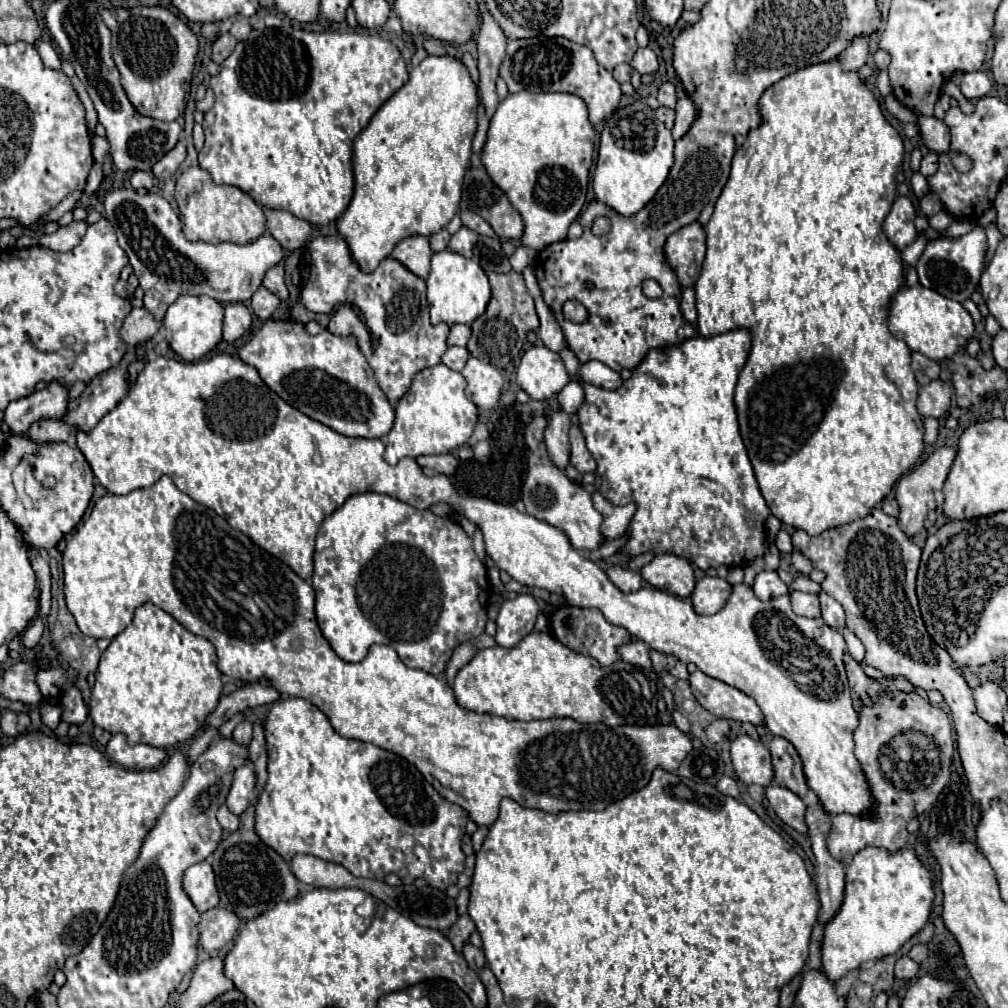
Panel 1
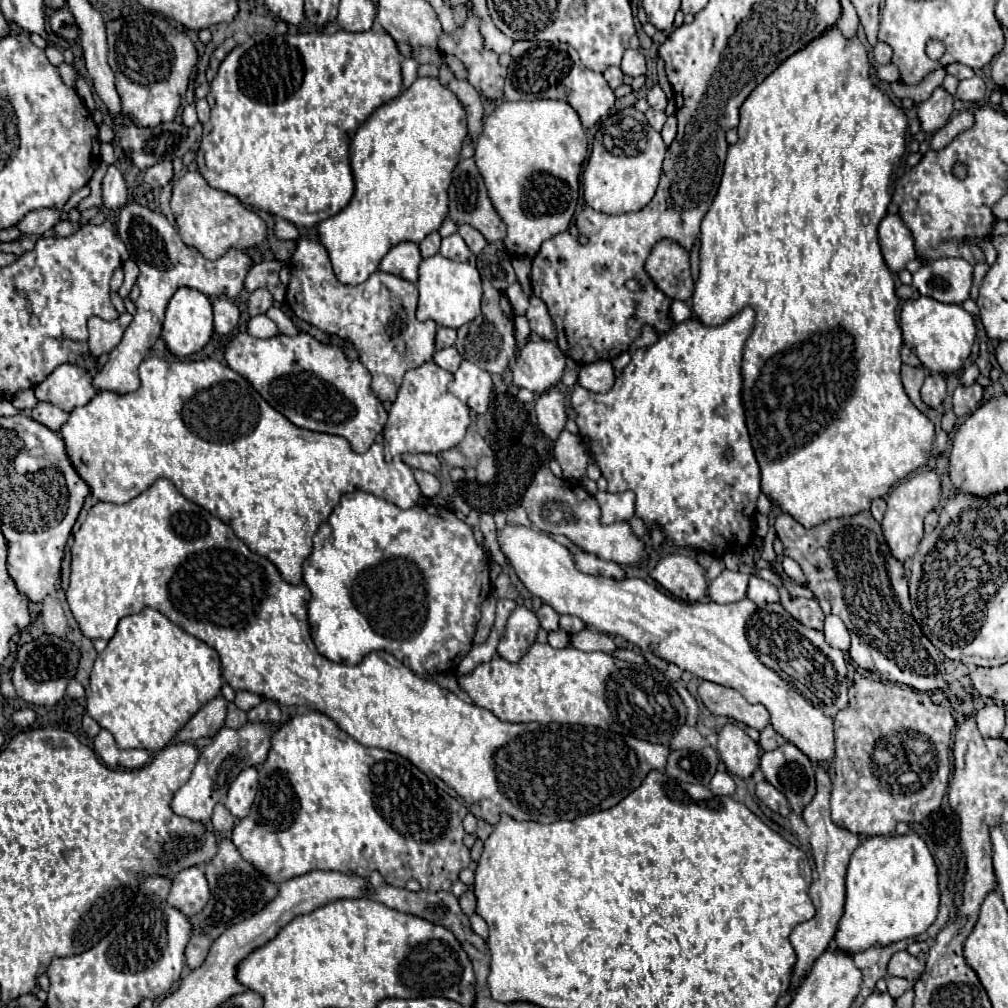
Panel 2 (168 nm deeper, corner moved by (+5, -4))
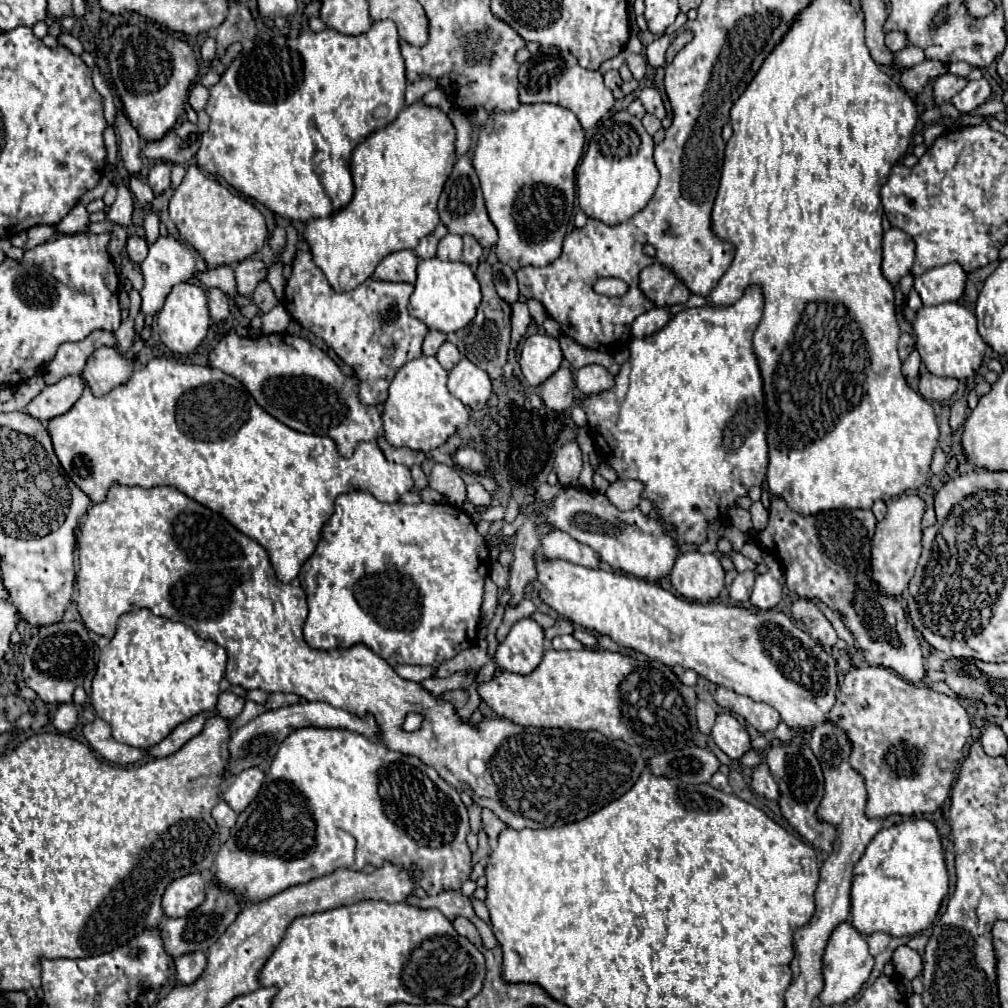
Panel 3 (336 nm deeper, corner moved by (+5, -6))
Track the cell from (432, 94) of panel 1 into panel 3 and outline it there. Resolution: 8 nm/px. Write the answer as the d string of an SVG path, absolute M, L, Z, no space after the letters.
M421 99L407 105L393 123L373 131L355 149L351 159L351 175L355 183L355 195L351 203L325 219L311 219L305 229L305 239L311 247L315 265L325 273L329 285L343 293L353 291L365 279L369 279L383 257L401 249L415 249L419 239L433 233L439 225L437 201L441 189L455 165L455 127L447 113L439 107L425 105Z

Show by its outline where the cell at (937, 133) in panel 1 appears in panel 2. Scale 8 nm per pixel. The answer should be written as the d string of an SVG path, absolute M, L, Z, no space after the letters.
M937 87L933 95L919 105L919 121L925 133L935 133L945 127L945 123L953 115L953 95L949 95L943 87Z

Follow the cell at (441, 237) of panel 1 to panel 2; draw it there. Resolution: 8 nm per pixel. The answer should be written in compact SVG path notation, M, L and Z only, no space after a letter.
M433 231L431 235L427 235L427 237L419 243L421 255L423 255L423 257L433 257L433 255L437 255L437 253L439 253L439 245L441 245L441 237L439 237L437 231Z

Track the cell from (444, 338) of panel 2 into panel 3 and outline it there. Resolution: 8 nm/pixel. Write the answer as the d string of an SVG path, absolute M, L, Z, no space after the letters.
M429 331L423 341L423 355L437 355L439 347L447 341L447 335L443 331Z

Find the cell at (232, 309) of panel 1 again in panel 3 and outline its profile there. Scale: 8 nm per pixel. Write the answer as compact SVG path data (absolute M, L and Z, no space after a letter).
M211 289L209 291L209 311L215 321L225 321L229 317L229 297L219 289Z

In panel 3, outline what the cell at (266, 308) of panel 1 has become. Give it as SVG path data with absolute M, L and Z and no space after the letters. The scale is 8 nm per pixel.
M261 281L259 285L257 285L257 289L255 289L255 293L253 293L253 301L255 301L255 305L261 309L261 311L271 311L279 301L275 299L275 295L273 295L273 289L271 289L271 285L267 283L267 281Z

